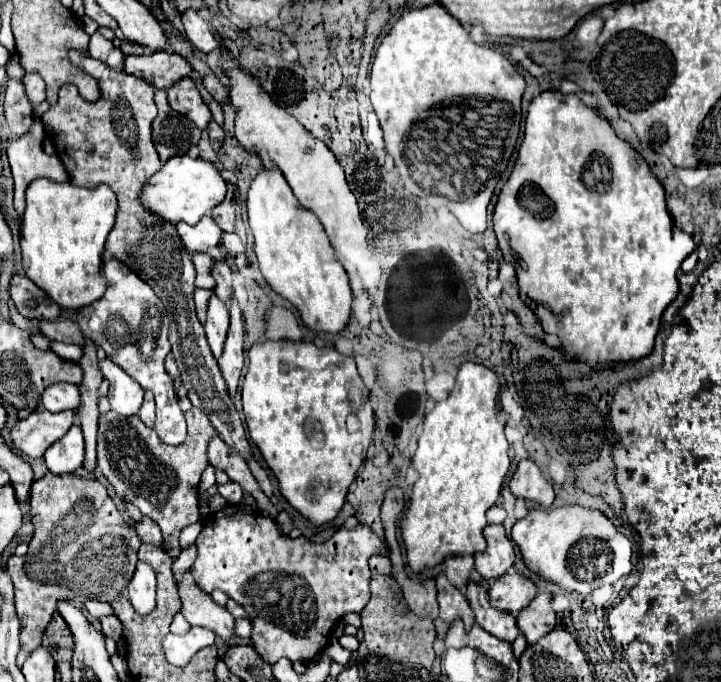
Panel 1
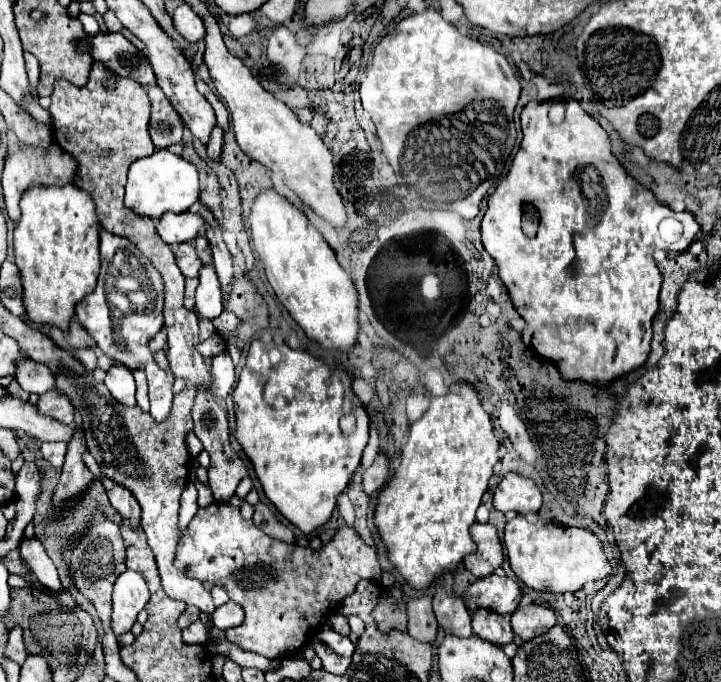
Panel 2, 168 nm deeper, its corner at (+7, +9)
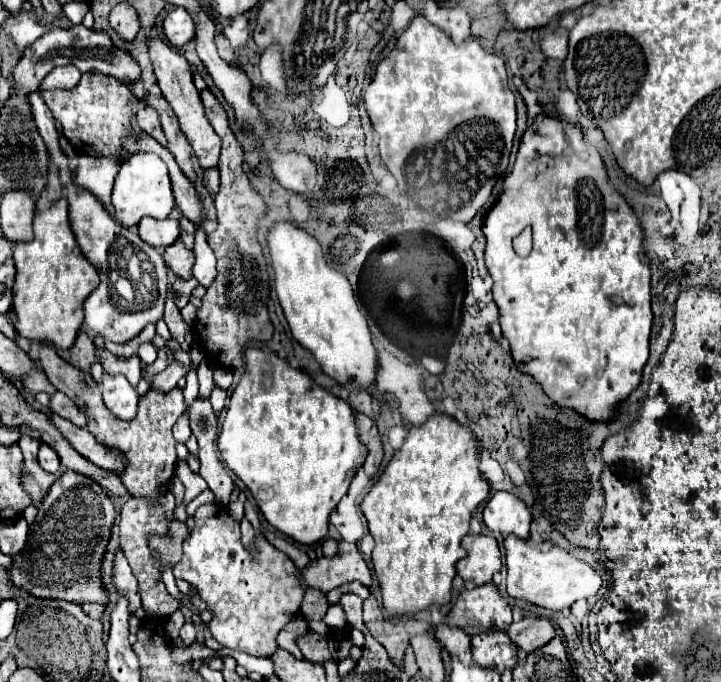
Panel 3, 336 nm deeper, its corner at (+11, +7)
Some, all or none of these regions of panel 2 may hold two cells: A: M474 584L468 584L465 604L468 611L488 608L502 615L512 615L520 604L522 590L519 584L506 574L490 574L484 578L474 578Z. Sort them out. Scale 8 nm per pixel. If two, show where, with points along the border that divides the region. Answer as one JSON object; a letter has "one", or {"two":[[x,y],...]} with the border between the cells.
{"A":"one"}

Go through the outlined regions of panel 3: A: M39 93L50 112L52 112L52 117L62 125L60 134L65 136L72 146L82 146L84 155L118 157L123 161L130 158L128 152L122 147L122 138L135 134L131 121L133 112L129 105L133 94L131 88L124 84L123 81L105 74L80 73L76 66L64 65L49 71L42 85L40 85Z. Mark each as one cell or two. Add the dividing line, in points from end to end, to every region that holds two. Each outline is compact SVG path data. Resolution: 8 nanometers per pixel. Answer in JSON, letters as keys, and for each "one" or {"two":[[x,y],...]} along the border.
{"A":{"two":[[82,73],[77,84],[70,88],[42,89],[40,91]]}}

